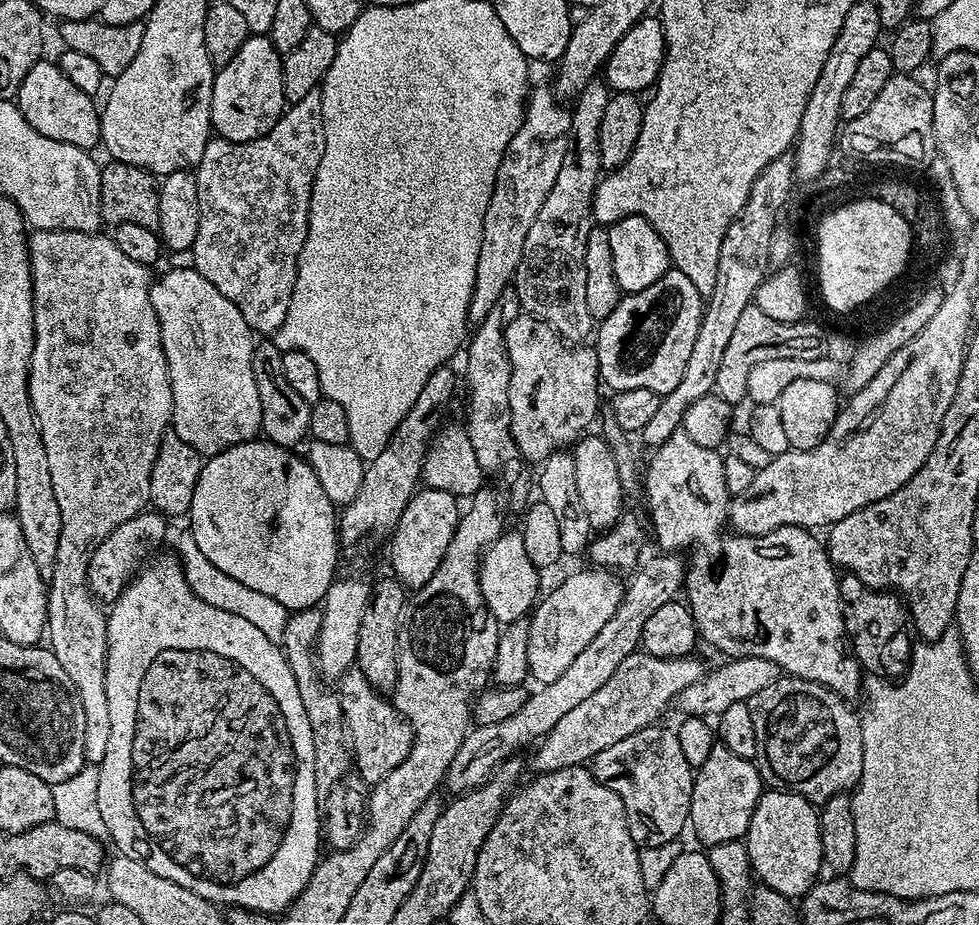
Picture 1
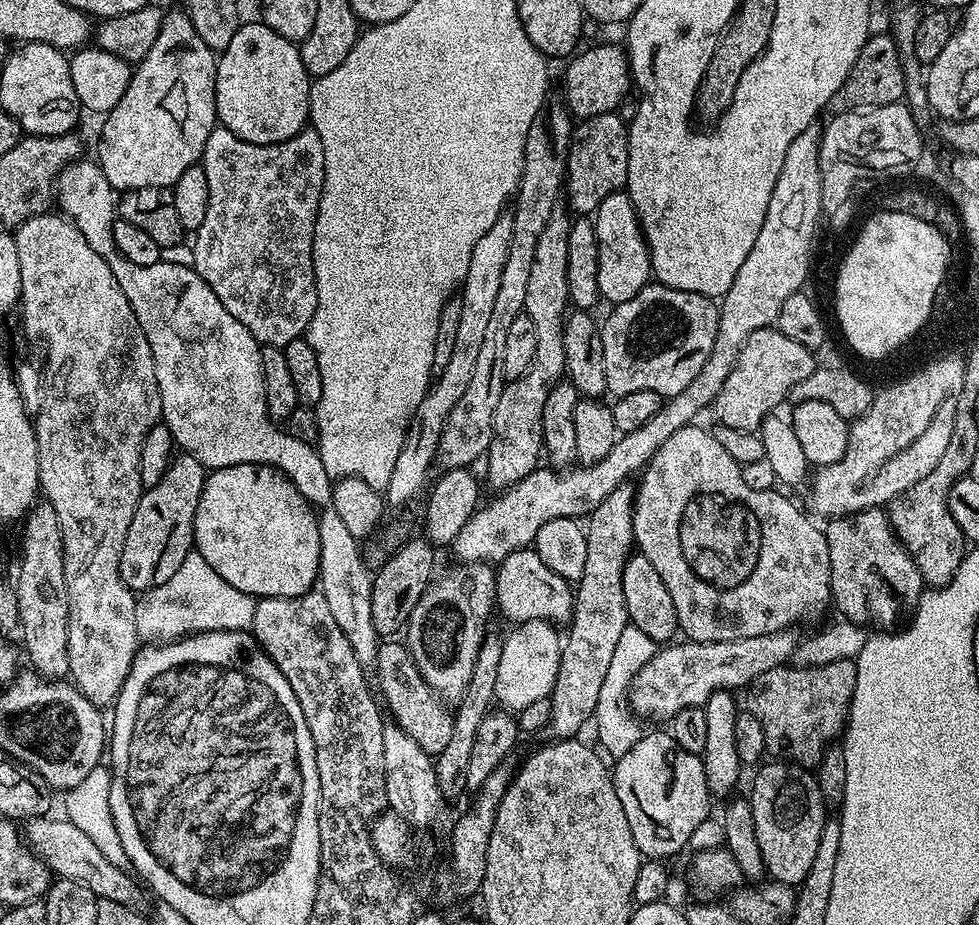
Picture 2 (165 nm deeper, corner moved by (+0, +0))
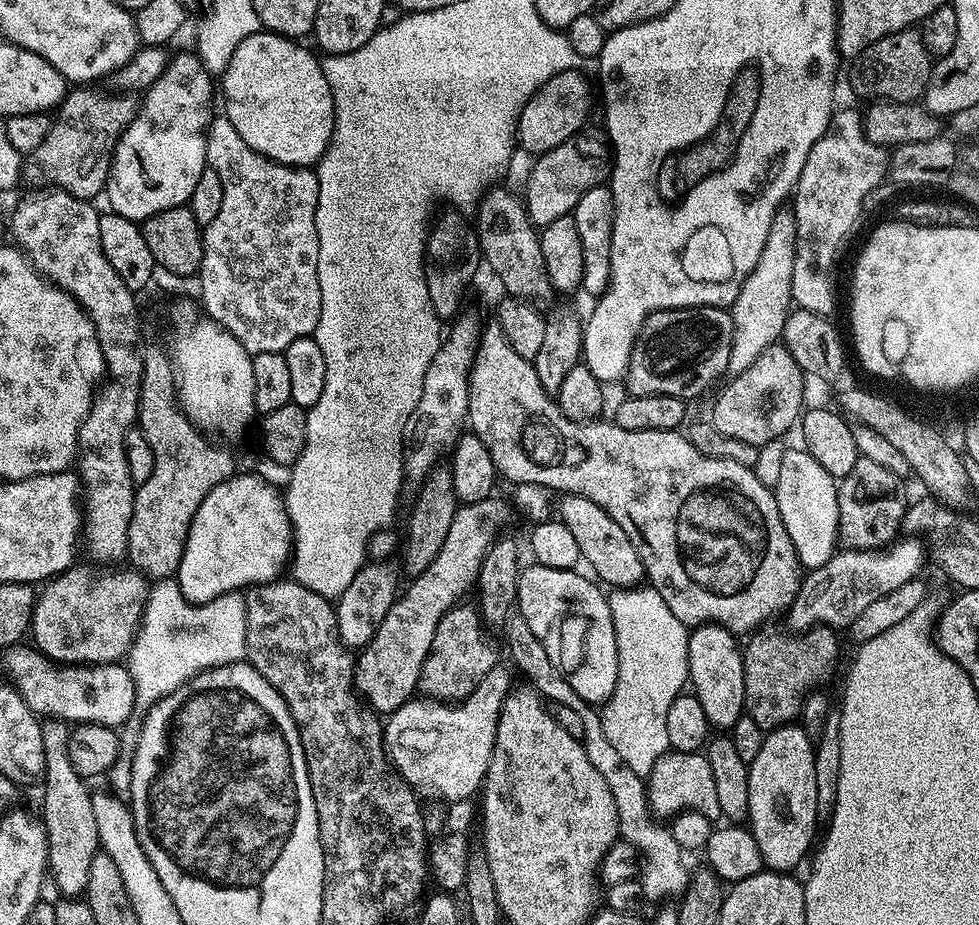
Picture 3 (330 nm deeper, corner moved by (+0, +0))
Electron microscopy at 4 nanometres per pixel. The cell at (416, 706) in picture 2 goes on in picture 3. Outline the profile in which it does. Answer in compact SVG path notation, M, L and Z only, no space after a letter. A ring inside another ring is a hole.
M457 606L450 609L438 622L434 630L434 642L430 642L430 654L426 654L426 662L422 666L420 675L419 691L425 697L431 698L437 702L459 702L465 700L468 695L475 690L478 682L486 678L486 674L497 667L496 652L488 645L485 629L482 627L480 613L475 607L464 608Z

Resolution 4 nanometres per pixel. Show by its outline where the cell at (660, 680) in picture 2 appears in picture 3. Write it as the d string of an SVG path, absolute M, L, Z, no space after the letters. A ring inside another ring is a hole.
M902 540L889 547L889 550L847 549L833 553L832 557L822 566L811 569L801 581L799 593L791 607L787 609L788 624L793 633L808 632L812 628L829 627L833 630L849 627L854 618L862 614L867 606L879 598L890 594L903 583L915 579L924 559L923 547L914 540Z

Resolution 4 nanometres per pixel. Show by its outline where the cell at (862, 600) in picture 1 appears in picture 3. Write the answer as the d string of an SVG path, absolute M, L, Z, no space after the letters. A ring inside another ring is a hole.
M860 456L854 462L854 470L842 477L836 490L838 540L845 549L884 550L901 535L904 509L910 503L909 497L904 497L904 483L901 477L886 470L886 466L870 462L870 458Z

